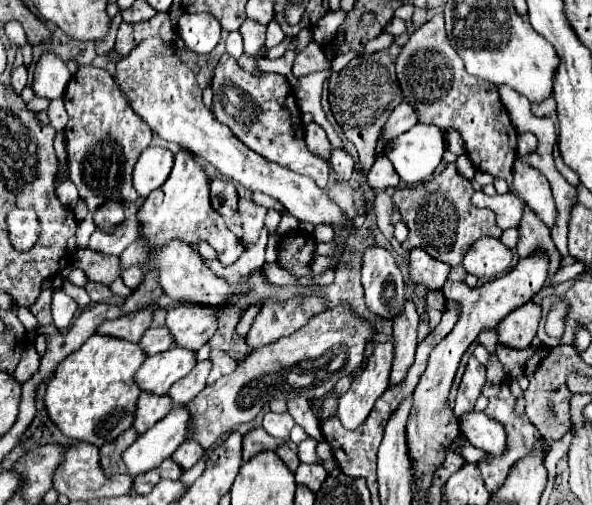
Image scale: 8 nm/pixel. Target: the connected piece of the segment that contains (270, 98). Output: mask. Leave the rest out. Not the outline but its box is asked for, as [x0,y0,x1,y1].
[212,54,330,186]

